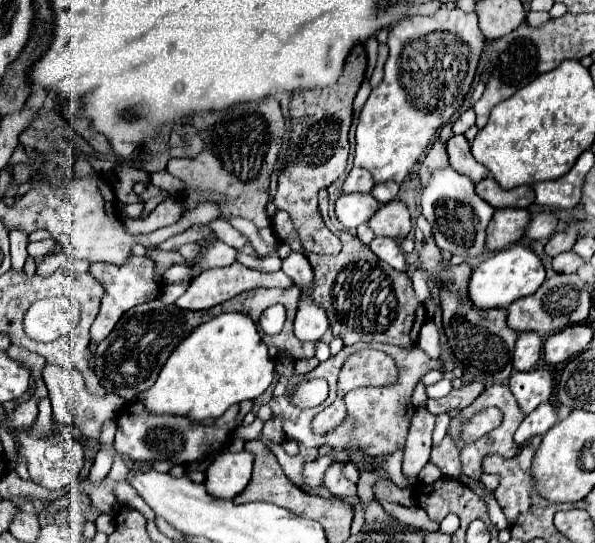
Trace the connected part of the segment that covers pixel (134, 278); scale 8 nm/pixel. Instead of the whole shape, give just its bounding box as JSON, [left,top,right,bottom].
[89,256,161,346]

